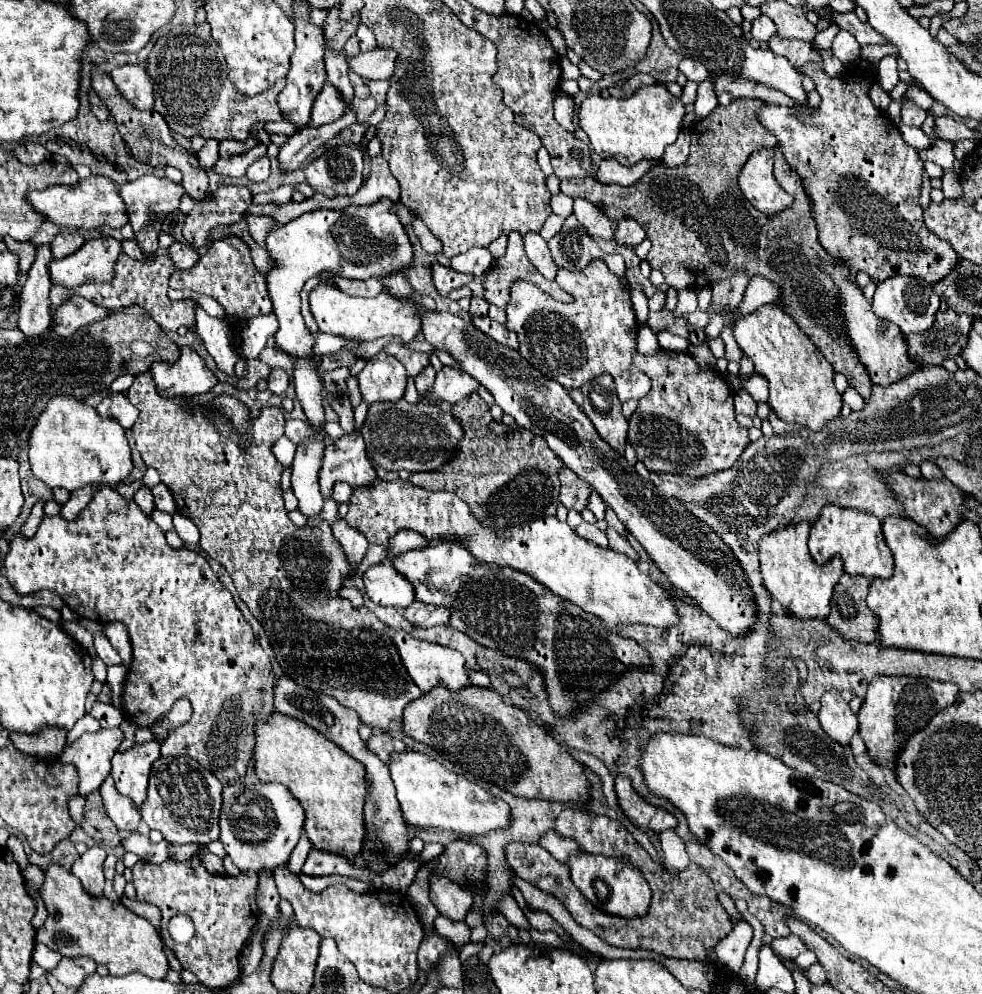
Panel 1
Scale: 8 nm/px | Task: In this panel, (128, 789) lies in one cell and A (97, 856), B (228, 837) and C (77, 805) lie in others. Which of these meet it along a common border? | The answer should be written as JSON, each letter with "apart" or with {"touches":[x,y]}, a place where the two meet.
{"A":"apart","B":"apart","C":"apart"}

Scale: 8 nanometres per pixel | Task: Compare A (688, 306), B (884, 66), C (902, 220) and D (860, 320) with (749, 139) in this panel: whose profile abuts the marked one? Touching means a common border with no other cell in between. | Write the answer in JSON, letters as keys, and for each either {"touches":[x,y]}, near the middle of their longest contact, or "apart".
{"A":{"touches":[687,288]},"B":"apart","C":{"touches":[816,227]},"D":{"touches":[844,322]}}

